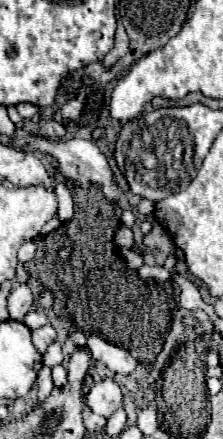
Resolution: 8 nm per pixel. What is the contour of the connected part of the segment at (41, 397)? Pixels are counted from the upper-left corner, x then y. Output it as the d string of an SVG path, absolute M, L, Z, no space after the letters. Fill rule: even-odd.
M44 366L44 368L40 370L36 384L38 384L38 404L40 404L40 402L44 402L44 400L50 396L50 392L54 390L54 384L52 384L52 378L50 378L50 368L48 368L48 366Z

